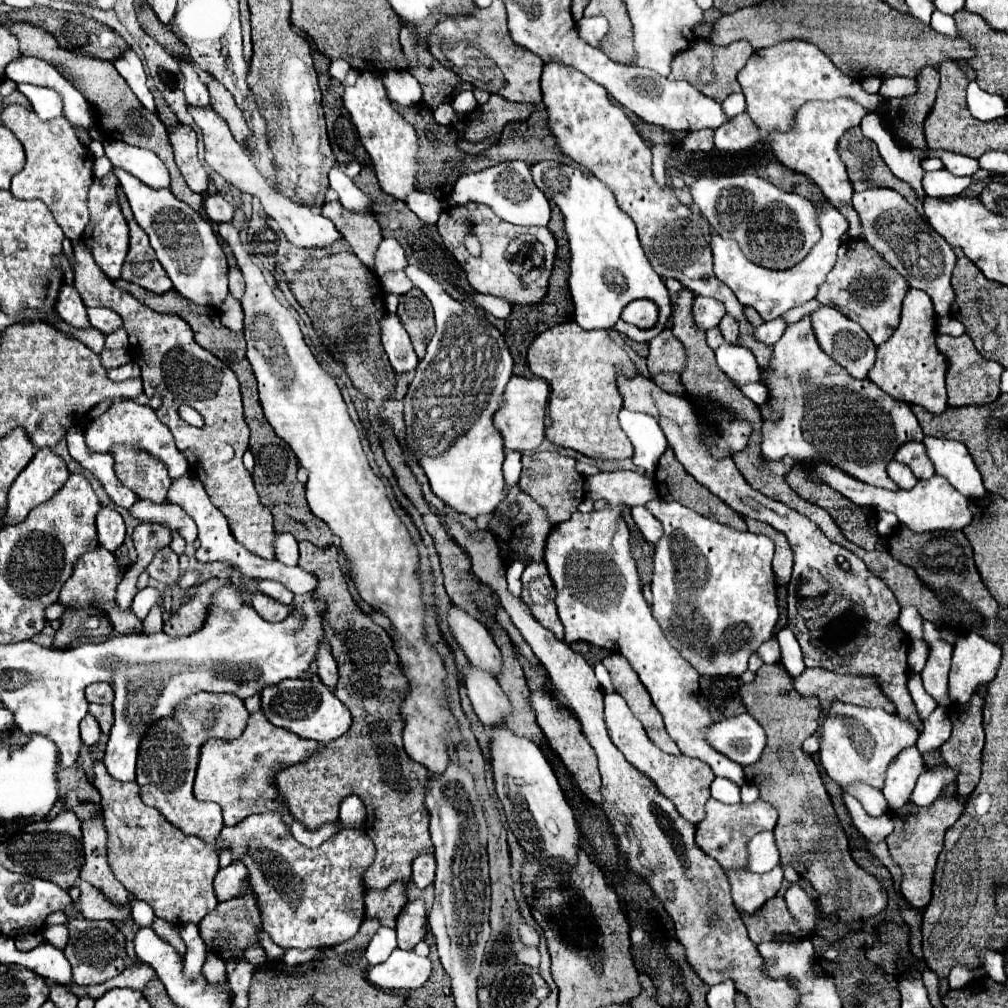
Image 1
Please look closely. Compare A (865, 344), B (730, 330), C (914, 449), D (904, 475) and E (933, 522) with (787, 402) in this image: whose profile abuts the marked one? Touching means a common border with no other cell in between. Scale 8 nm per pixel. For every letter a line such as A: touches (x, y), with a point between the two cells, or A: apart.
A: touches (831, 357)
B: apart
C: touches (905, 443)
D: touches (888, 475)
E: touches (852, 476)

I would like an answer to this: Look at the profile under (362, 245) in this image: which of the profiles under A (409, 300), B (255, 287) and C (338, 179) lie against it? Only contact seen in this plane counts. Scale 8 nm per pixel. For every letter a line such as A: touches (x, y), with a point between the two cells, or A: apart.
A: apart
B: apart
C: touches (352, 211)

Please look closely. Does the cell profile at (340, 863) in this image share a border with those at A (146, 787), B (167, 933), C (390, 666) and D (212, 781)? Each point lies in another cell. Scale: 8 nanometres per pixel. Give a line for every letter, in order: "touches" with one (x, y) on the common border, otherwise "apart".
A: touches (218, 836)
B: apart
C: touches (373, 857)
D: touches (288, 827)

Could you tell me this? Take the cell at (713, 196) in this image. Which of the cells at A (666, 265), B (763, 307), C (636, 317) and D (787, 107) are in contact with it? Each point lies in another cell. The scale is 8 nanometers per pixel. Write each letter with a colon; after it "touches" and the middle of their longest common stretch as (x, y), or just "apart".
A: touches (704, 217)
B: touches (763, 265)
C: apart
D: apart

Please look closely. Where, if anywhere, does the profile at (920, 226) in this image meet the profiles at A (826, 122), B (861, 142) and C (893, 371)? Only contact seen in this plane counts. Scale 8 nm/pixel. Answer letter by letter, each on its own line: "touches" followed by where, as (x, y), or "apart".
A: touches (857, 214)
B: touches (894, 191)
C: touches (928, 297)

